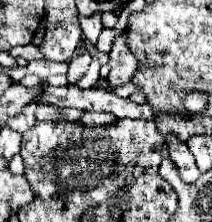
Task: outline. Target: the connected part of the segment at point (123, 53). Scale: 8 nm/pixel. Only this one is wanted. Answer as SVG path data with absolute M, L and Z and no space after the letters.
M126 31L116 35L112 49L108 53L108 65L110 65L110 73L106 79L108 79L110 87L120 87L136 75L140 63L126 45Z

